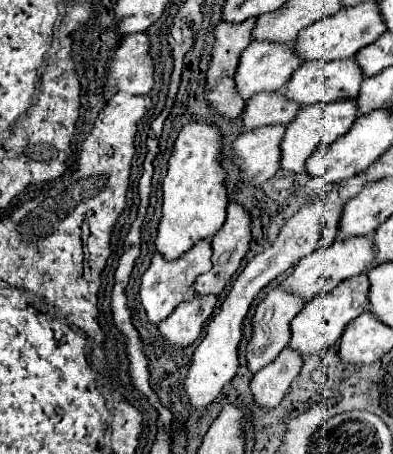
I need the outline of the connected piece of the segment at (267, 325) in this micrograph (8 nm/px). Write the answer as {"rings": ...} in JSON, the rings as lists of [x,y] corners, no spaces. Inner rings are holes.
{"rings":[[[273,289],[267,293],[267,297],[257,305],[255,315],[253,315],[253,337],[245,347],[245,359],[247,359],[247,369],[251,373],[257,373],[259,369],[263,369],[265,365],[269,365],[289,343],[289,323],[293,319],[293,315],[297,315],[303,307],[303,299],[299,299],[293,293],[287,293],[283,289]]]}

